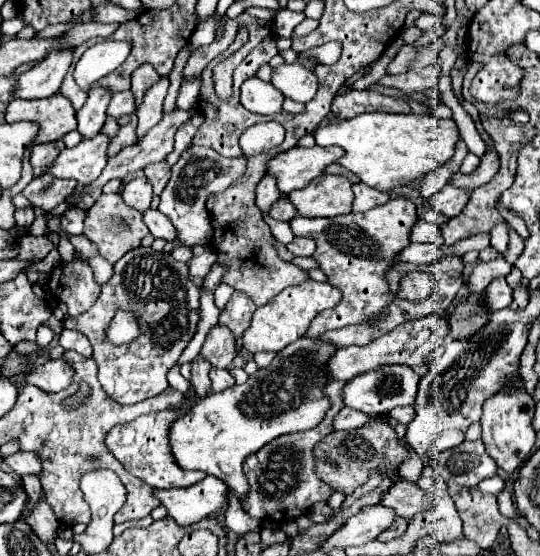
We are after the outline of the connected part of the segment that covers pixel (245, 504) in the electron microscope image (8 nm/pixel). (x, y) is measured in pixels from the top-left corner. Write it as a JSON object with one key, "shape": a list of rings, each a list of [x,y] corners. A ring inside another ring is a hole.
{"shape":[[[330,382],[326,386],[330,410],[326,412],[326,416],[322,418],[322,424],[318,424],[318,428],[280,436],[278,440],[272,440],[270,444],[262,446],[258,452],[254,452],[252,456],[246,458],[244,472],[246,472],[246,480],[250,484],[250,490],[242,498],[240,504],[242,504],[242,508],[248,516],[258,518],[258,520],[268,518],[268,520],[274,520],[274,522],[282,522],[286,518],[300,518],[312,508],[312,504],[330,498],[332,488],[326,482],[318,480],[316,474],[314,474],[316,458],[312,454],[312,448],[326,434],[332,432],[332,418],[344,408],[342,386],[344,386],[344,382]]]}

